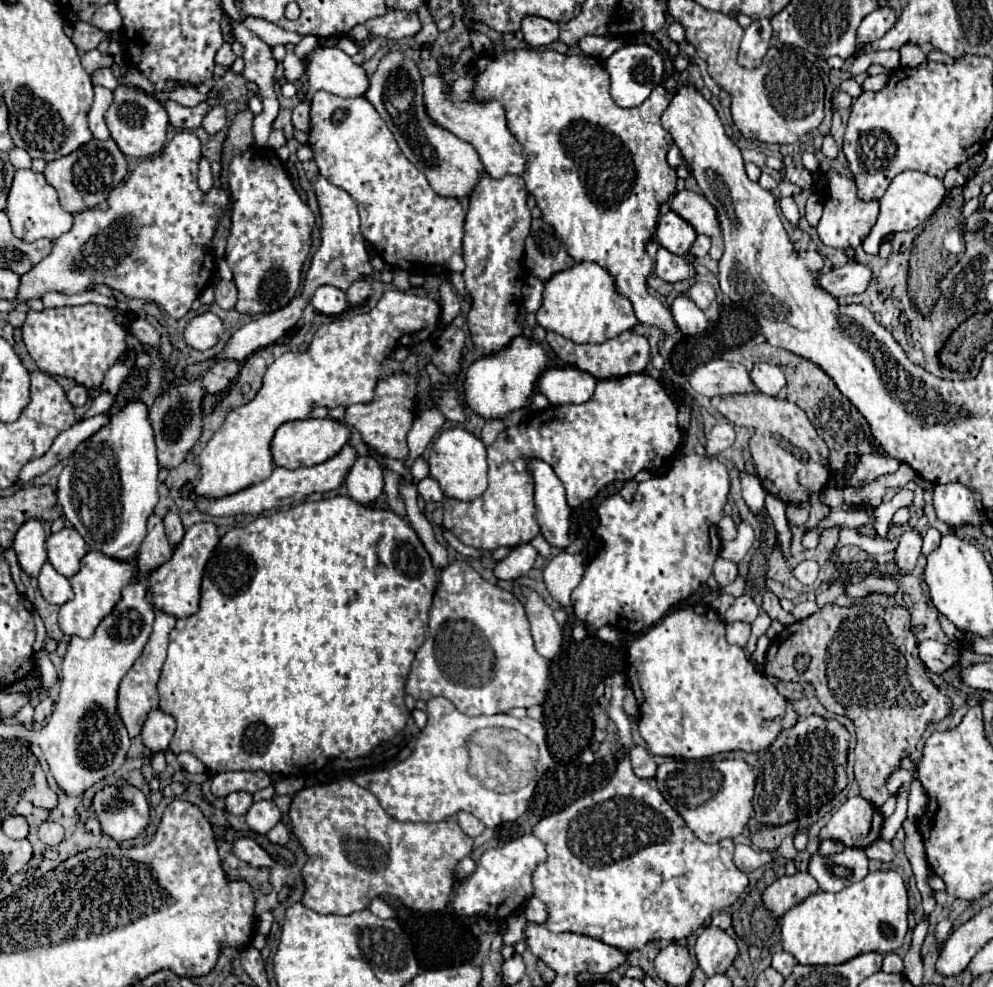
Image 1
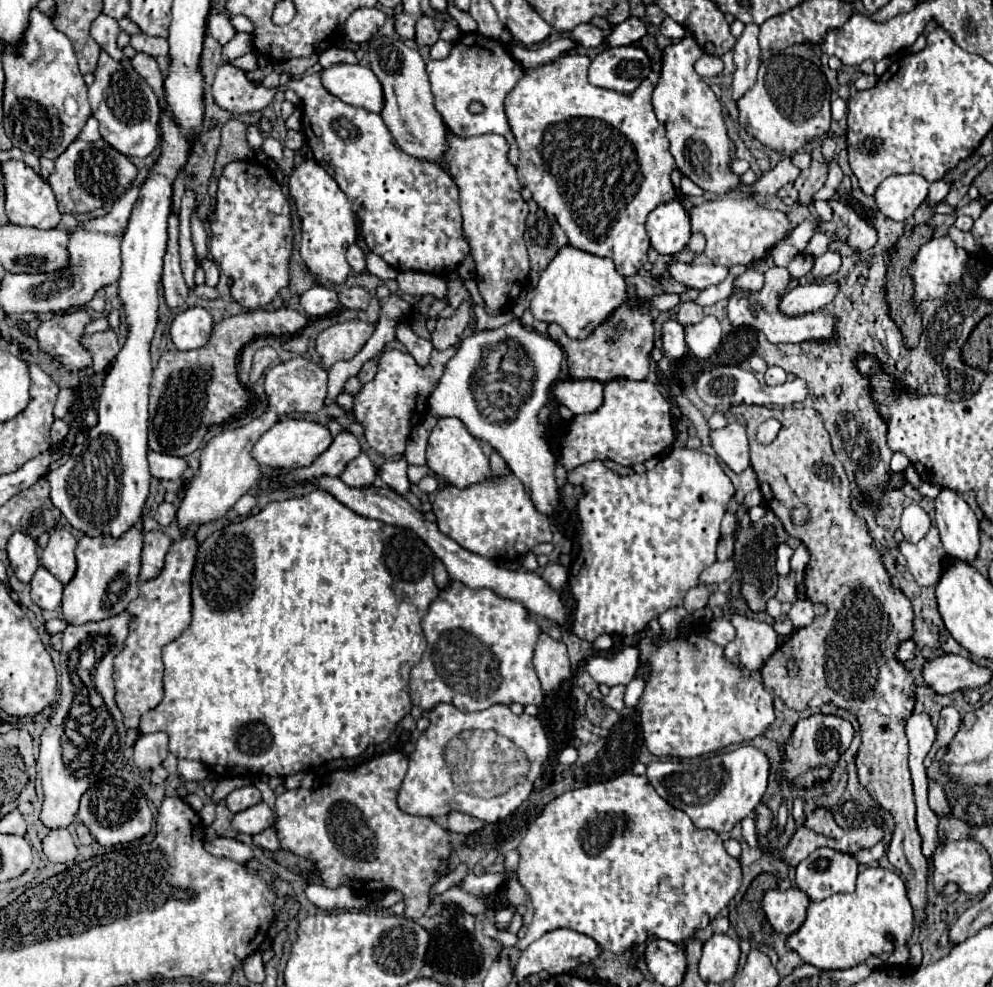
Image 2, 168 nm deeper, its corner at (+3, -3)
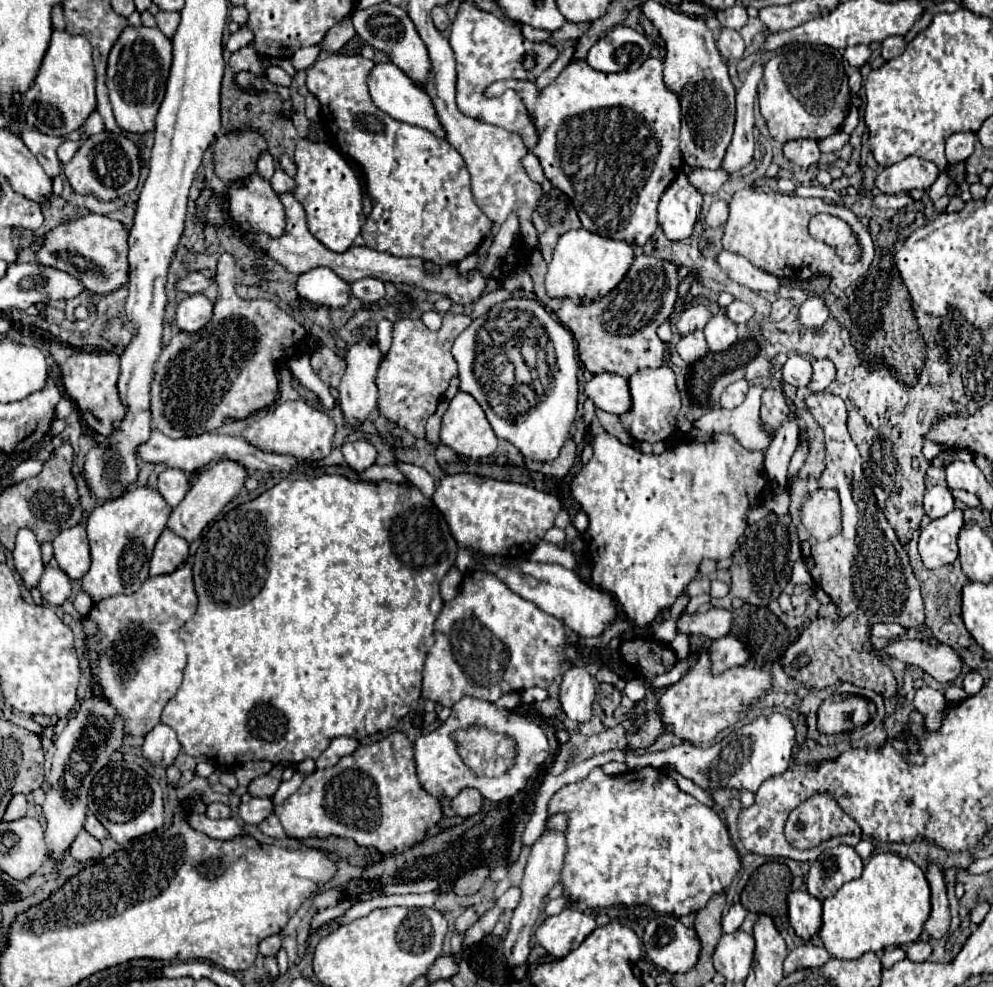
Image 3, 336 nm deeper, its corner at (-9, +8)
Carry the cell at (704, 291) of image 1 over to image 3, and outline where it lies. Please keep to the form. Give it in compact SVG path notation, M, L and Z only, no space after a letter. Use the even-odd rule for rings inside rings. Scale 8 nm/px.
M693 304L683 310L683 314L677 320L677 332L679 336L691 334L693 330L701 330L711 318L711 312L705 304Z

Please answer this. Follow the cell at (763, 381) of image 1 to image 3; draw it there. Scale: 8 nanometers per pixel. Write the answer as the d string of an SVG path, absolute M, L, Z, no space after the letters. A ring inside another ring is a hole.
M791 356L783 366L783 380L785 384L791 384L795 388L803 388L811 382L813 368L809 358L805 356Z

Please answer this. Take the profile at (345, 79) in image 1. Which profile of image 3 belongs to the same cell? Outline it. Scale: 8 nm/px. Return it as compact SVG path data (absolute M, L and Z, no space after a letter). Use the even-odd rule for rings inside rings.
M387 62L387 64L375 64L375 68L371 70L369 74L369 92L371 92L371 98L375 102L375 106L383 112L387 112L391 118L399 120L399 122L405 122L405 124L413 124L413 126L419 126L419 128L425 128L429 130L431 134L437 134L437 138L445 138L445 130L441 126L441 120L435 112L435 106L433 106L433 100L431 96L419 88L403 70L399 70L393 62Z

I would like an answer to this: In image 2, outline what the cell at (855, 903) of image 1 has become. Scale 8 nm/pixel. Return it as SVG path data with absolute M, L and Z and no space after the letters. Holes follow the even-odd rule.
M867 867L859 873L857 887L853 893L837 893L823 901L813 901L809 905L803 925L787 937L787 949L793 949L803 963L809 963L817 969L849 969L857 963L863 963L869 955L891 953L893 949L905 945L913 933L913 927L913 907L909 903L905 883L899 879L899 875L883 867Z

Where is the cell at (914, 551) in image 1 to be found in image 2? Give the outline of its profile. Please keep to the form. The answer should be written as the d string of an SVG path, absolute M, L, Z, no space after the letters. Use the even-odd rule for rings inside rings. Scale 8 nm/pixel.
M913 503L913 505L903 509L901 531L905 535L905 541L917 543L929 531L929 527L931 527L931 519L917 503Z

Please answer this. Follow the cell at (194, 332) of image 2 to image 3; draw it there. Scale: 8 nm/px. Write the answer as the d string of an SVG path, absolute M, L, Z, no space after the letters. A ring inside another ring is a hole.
M193 294L179 302L175 324L183 332L197 332L211 320L211 316L213 316L213 302L209 302L201 294Z

